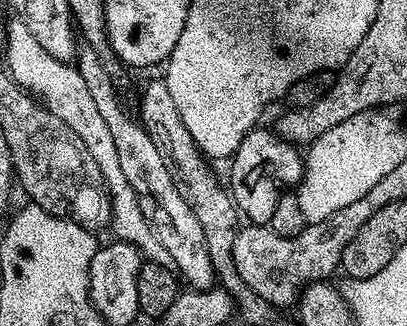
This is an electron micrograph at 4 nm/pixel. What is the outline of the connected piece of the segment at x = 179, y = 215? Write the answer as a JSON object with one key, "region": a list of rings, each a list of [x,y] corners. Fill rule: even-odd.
{"region":[[[83,47],[77,53],[76,67],[80,72],[80,77],[84,78],[89,93],[92,94],[94,105],[97,105],[98,112],[105,119],[113,135],[121,169],[124,170],[129,185],[136,192],[136,199],[144,212],[144,218],[150,223],[161,245],[172,254],[177,275],[185,283],[187,280],[190,283],[187,285],[191,289],[199,292],[215,287],[216,273],[208,242],[204,238],[204,230],[201,229],[196,214],[192,214],[192,206],[188,206],[178,181],[170,171],[170,165],[167,164],[158,148],[158,143],[150,137],[150,133],[133,115],[130,117],[126,113],[126,108],[122,105],[118,90],[114,86],[115,77],[108,74],[104,62],[96,53],[88,47]]]}

